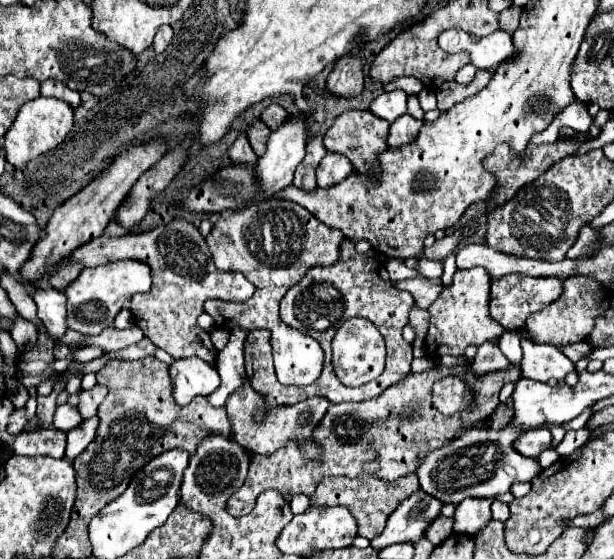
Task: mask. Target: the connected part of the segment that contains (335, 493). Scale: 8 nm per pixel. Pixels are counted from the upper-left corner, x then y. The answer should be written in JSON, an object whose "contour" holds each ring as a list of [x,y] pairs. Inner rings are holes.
{"contour":[[[361,473],[353,479],[351,477],[323,477],[315,495],[311,495],[311,505],[347,507],[351,515],[357,519],[359,535],[367,539],[375,539],[383,533],[385,521],[391,515],[391,511],[397,507],[397,503],[409,497],[417,489],[419,489],[419,479],[415,479],[415,473],[405,475],[403,479],[397,479],[395,483],[387,483],[385,479],[379,479],[377,475],[371,475],[371,473]]]}

